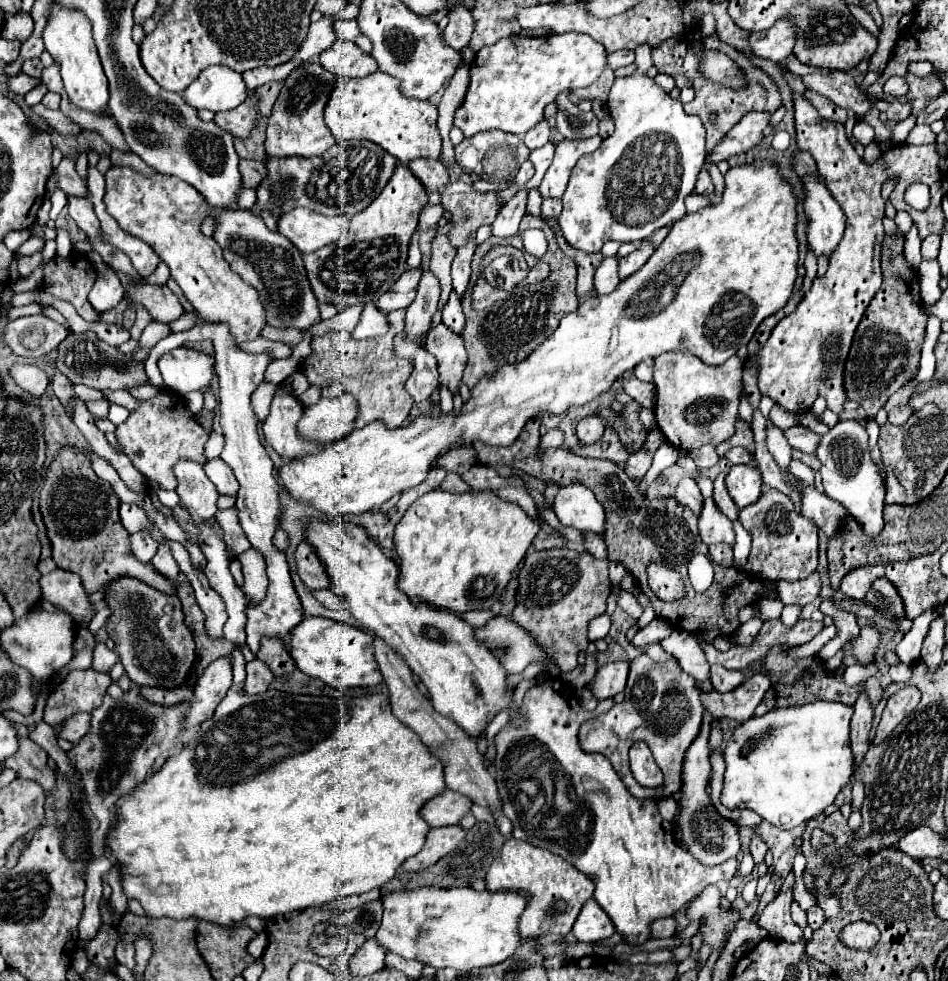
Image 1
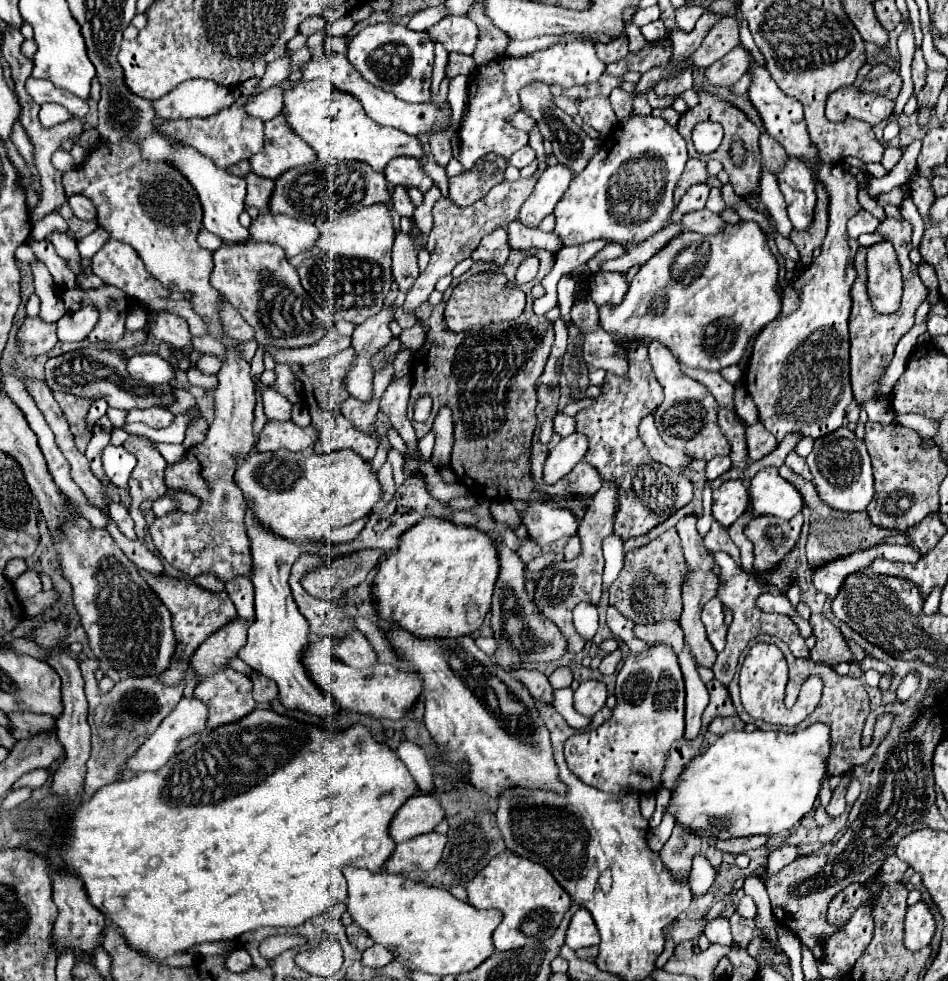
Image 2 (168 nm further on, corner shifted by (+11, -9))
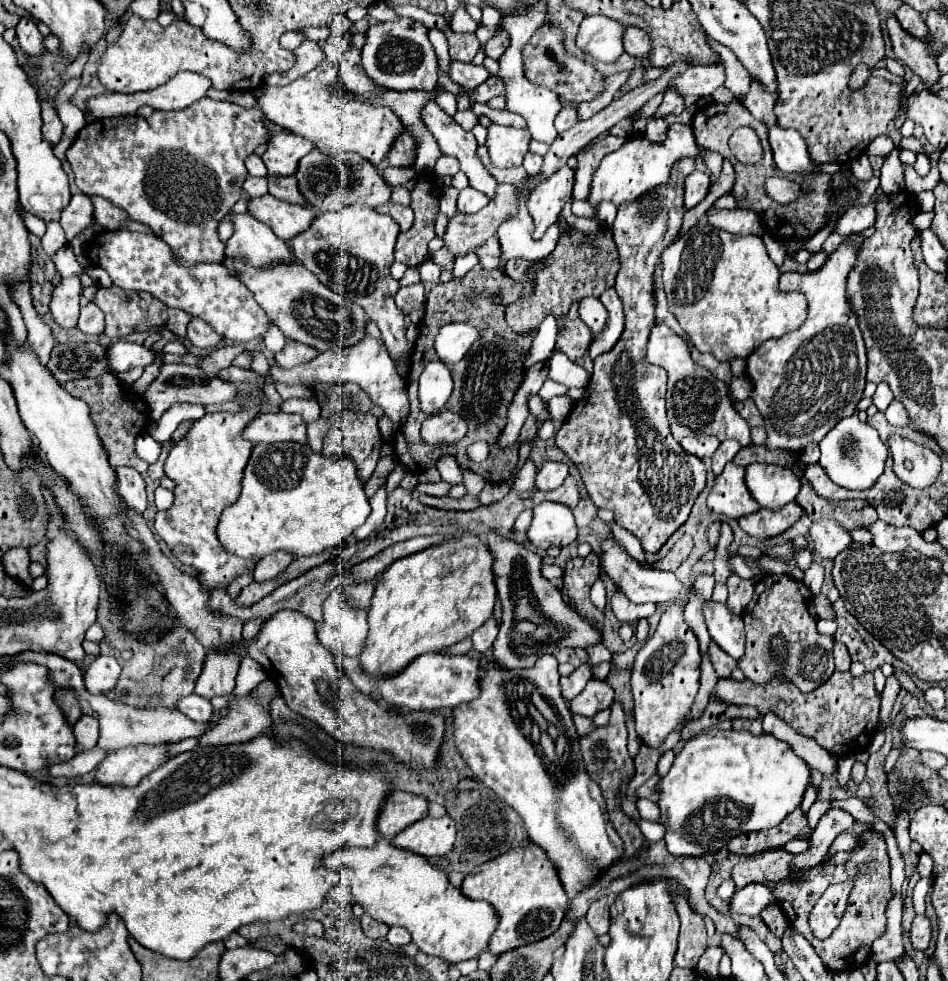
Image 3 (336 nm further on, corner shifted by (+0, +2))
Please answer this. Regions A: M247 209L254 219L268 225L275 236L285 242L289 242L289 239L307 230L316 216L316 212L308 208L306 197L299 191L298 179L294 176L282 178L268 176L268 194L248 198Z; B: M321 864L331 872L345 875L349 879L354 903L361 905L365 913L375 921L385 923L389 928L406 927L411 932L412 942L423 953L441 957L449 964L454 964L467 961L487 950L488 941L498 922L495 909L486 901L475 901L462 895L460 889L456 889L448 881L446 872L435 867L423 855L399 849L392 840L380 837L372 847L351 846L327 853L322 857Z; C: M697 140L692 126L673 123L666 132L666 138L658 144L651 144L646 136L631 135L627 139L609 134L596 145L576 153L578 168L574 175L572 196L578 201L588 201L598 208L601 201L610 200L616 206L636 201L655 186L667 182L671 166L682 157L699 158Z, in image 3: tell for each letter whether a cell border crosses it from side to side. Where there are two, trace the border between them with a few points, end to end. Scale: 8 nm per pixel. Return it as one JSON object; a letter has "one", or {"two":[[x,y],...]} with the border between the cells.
{"A":{"two":[[268,194],[288,202],[306,206]]},"B":"one","C":{"two":[[626,139],[598,164],[592,176],[588,200]]}}

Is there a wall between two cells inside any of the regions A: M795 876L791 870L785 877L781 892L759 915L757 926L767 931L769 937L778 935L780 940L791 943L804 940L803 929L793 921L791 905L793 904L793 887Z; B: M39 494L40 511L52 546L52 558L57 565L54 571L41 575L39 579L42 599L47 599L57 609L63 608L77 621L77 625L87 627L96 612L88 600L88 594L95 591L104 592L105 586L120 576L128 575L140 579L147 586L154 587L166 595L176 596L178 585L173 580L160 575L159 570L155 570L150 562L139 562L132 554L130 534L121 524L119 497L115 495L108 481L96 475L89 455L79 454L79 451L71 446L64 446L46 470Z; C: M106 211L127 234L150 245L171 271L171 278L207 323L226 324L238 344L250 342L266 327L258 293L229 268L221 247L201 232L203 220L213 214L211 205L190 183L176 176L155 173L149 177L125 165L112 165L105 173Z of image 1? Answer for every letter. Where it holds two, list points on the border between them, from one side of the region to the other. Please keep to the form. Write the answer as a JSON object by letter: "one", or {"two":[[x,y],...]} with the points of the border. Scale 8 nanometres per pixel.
{"A":"one","B":{"two":[[57,568],[73,572],[80,579],[82,588],[88,593]]},"C":"one"}

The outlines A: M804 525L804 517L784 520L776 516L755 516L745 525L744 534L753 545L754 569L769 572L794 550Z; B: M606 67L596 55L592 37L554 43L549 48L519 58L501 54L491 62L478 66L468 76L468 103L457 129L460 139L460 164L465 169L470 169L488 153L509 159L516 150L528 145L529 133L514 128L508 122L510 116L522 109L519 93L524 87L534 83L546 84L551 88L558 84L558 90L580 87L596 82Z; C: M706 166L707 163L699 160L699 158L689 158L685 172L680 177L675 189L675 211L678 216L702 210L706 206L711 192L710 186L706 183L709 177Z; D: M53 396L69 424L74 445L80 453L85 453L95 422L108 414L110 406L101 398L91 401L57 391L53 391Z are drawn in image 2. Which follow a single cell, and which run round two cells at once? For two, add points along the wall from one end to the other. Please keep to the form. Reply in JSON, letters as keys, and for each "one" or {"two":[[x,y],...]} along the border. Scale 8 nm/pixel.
{"A":"one","B":"one","C":{"two":[[705,183],[694,183],[681,196],[676,205]]},"D":{"two":[[92,401],[84,419],[85,427],[91,432]]}}

